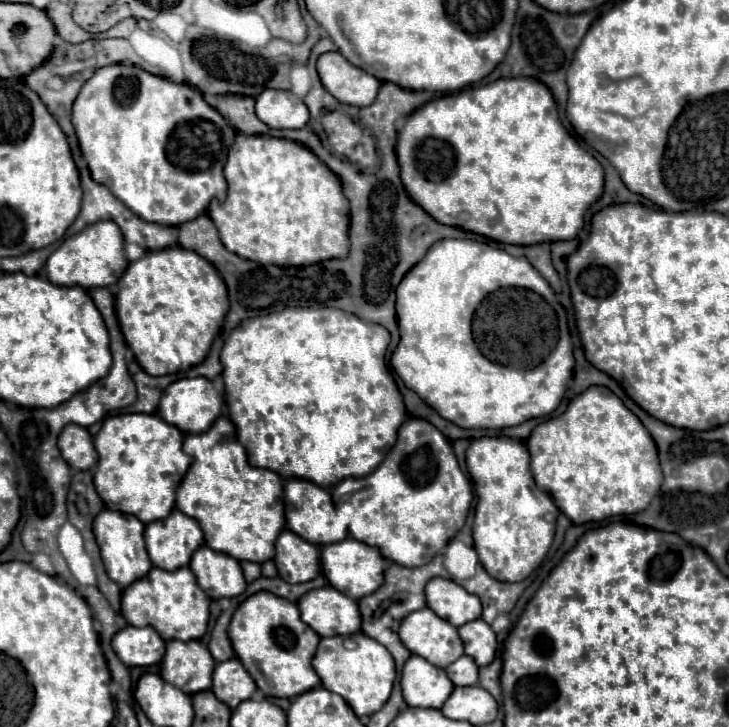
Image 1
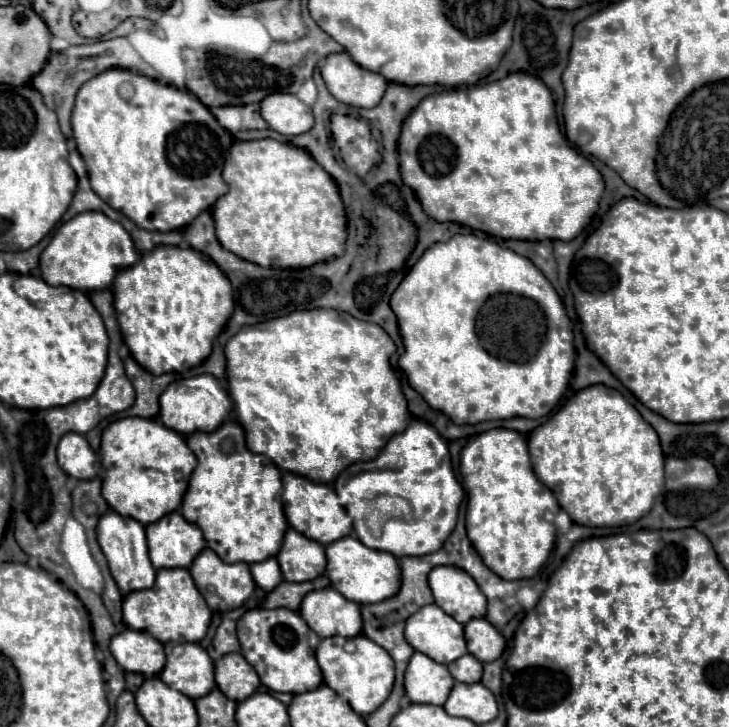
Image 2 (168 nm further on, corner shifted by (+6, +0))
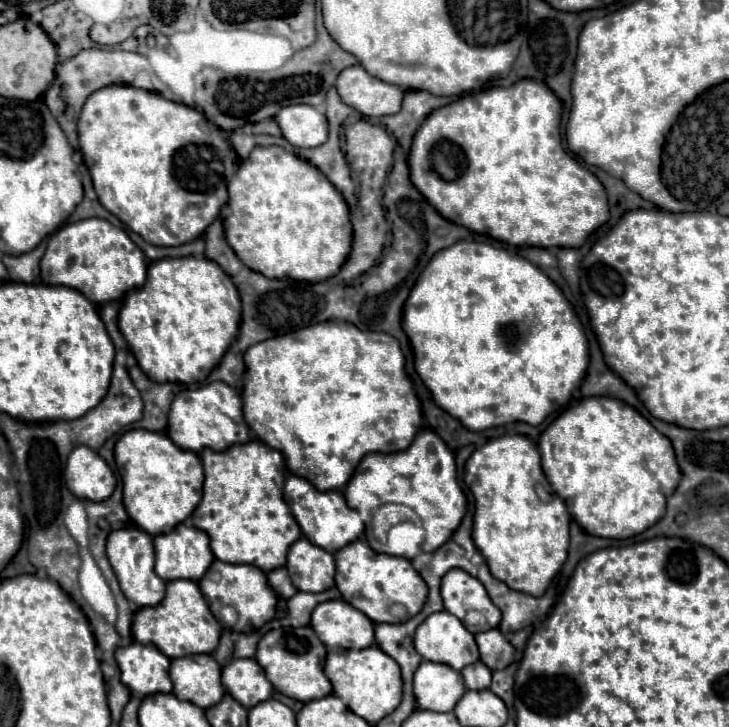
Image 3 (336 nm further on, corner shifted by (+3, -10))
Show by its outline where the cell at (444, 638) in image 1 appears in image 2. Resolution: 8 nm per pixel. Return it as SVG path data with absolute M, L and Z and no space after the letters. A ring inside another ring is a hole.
M434 603L418 609L406 619L404 637L412 649L444 665L468 653L464 627Z

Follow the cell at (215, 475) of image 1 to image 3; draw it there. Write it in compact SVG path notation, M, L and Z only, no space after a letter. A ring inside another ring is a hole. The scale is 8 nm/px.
M261 441L233 445L227 451L201 451L205 469L203 499L193 513L193 525L211 539L211 549L225 563L249 563L263 571L285 565L289 547L301 537L299 523L283 499L285 457Z

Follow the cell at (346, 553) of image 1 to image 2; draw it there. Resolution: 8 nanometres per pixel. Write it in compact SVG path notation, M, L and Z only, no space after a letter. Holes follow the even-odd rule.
M348 535L326 545L326 559L326 575L332 587L354 603L364 605L370 601L382 601L382 597L392 597L394 593L398 593L398 561L386 551L368 549L356 537Z

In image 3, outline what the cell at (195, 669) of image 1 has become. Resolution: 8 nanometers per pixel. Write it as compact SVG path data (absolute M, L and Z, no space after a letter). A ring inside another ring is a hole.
M189 655L173 659L173 693L177 699L189 699L203 709L217 705L225 687L221 683L221 665L211 655Z

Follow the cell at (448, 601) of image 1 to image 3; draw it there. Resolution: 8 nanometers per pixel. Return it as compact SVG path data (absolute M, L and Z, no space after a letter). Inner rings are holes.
M451 569L441 583L441 597L445 609L461 621L469 611L479 611L485 617L483 625L471 625L473 633L495 629L501 623L501 611L489 599L483 583L463 569Z

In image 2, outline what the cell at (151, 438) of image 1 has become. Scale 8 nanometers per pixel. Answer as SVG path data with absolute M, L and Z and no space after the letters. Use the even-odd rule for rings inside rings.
M126 417L114 421L102 433L102 497L106 503L126 517L134 517L142 525L158 521L166 513L180 507L190 473L194 471L196 457L186 445L186 437L166 429L156 419Z

